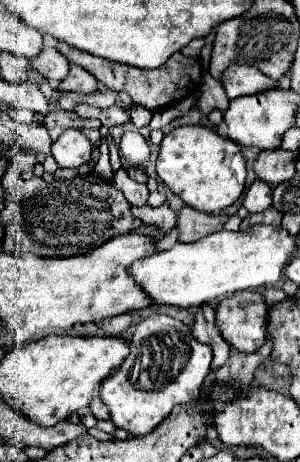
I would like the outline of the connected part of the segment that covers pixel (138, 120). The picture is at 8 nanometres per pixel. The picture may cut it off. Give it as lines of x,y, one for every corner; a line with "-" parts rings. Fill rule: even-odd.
132,105
130,107
130,117
132,117
132,123
136,127
146,127
150,123
150,119
152,119
152,111
142,107
142,105

